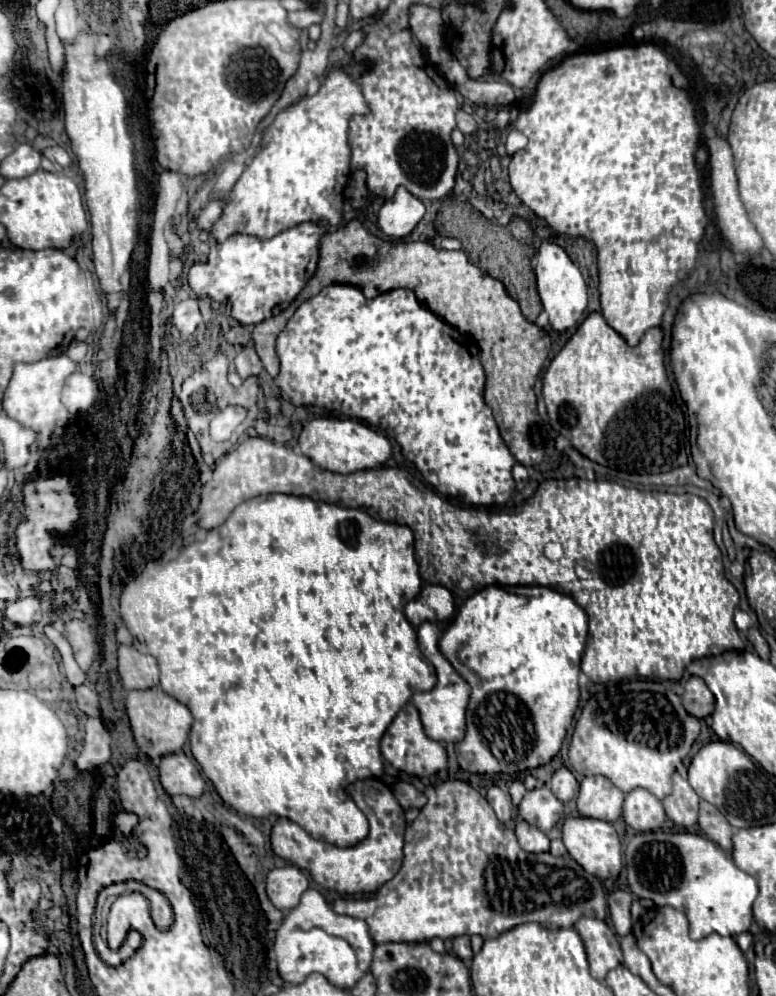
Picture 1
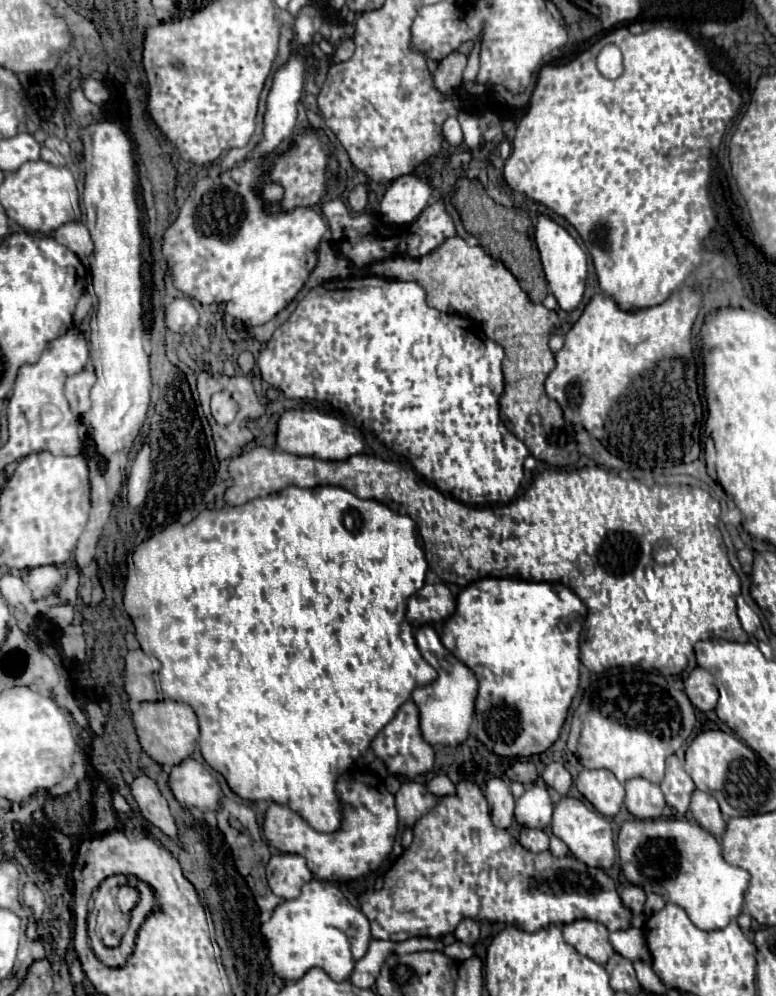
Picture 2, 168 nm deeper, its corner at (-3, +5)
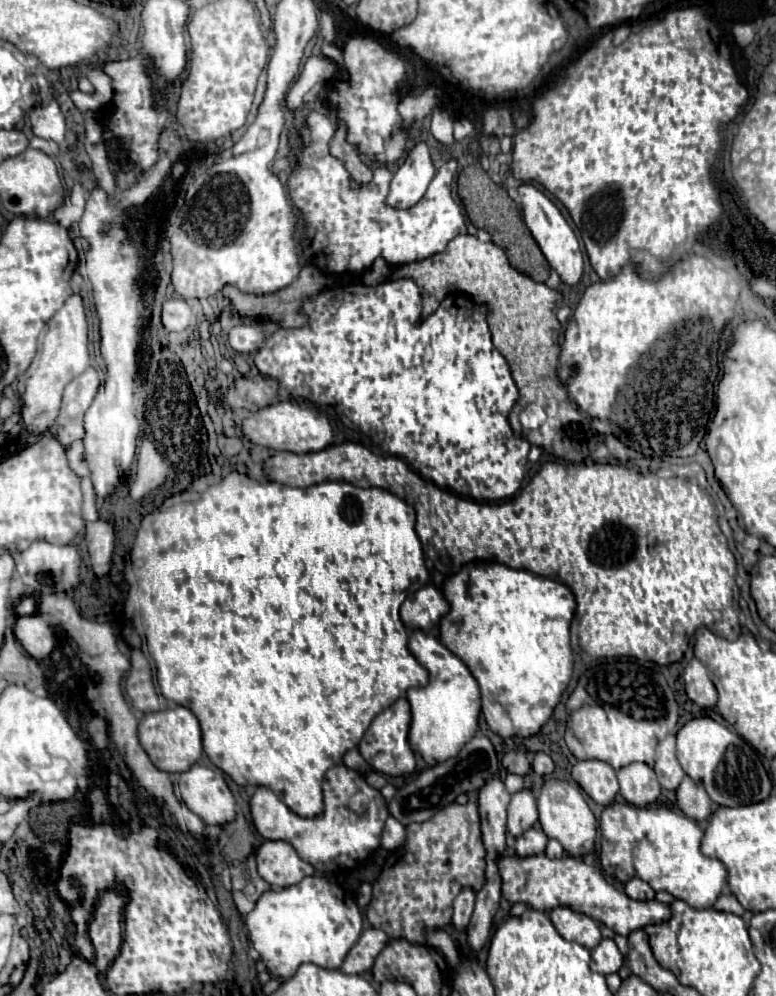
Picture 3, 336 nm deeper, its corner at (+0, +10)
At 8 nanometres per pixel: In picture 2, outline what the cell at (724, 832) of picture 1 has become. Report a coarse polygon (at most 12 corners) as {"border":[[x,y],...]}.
{"border":[[694,791],[692,817],[720,837],[726,819],[710,793]]}

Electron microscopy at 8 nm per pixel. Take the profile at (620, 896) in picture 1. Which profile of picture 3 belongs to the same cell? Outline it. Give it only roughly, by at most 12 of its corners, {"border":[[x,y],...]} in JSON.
{"border":[[641,878],[625,884],[625,894],[633,900],[653,900],[655,890]]}

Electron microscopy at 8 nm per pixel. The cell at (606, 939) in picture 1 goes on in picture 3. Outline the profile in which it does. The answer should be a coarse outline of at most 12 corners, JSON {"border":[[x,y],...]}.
{"border":[[569,908],[551,916],[569,942],[593,950],[603,938],[599,924]]}

